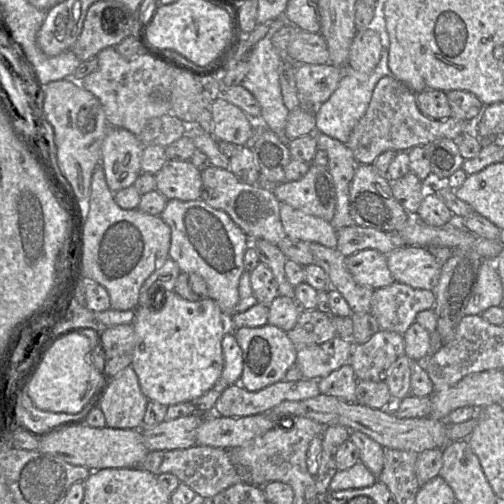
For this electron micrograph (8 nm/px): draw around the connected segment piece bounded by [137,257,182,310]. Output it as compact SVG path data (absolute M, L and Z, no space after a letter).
M171 258L155 270L143 283L139 292L137 306L147 306L151 310L159 310L164 305L168 294L174 286L181 270Z

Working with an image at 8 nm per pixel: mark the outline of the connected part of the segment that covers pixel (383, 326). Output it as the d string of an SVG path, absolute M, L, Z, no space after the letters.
M394 282L376 289L371 299L371 311L381 330L404 335L416 322L416 315L432 309L436 296L432 290L416 289Z

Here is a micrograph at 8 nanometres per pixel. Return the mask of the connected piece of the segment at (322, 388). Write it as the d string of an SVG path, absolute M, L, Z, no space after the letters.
M348 362L328 376L317 380L320 394L337 397L346 402L356 402L358 379Z

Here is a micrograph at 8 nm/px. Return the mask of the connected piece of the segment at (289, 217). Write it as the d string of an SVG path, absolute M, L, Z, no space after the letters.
M280 203L280 220L286 235L293 240L319 243L336 248L337 235L330 222Z

